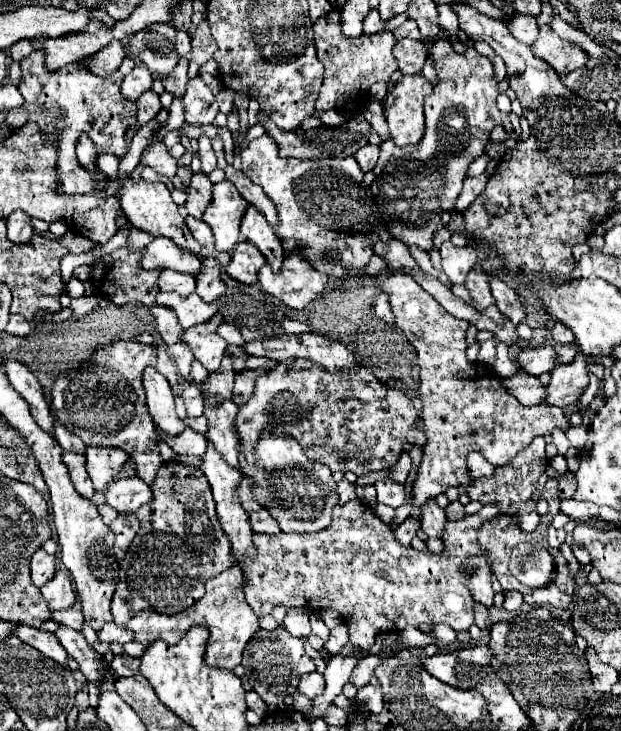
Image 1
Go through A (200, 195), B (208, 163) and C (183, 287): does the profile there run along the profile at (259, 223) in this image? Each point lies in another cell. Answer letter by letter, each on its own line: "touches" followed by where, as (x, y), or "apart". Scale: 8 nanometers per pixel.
A: apart
B: apart
C: apart

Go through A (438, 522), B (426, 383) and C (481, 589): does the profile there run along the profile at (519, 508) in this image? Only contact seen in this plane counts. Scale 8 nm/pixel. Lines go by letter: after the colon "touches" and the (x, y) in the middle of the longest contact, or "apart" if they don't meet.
A: apart
B: touches (519, 451)
C: apart

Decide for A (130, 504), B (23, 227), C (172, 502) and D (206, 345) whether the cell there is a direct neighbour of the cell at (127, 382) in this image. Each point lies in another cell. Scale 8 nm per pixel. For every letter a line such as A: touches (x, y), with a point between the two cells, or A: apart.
A: touches (142, 480)
B: apart
C: touches (156, 474)
D: apart

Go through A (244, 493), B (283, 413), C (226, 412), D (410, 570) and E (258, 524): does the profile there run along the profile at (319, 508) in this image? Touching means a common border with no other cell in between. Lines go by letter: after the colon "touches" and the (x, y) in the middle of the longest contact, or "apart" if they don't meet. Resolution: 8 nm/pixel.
A: touches (251, 490)
B: touches (301, 447)
C: touches (238, 457)
D: touches (312, 532)
E: touches (272, 518)

